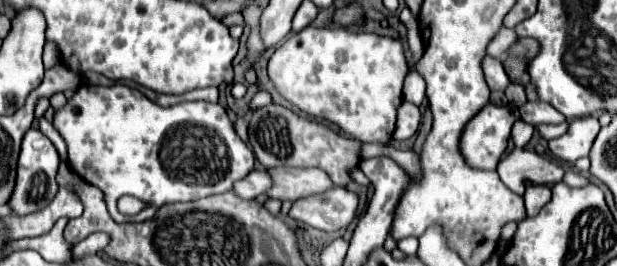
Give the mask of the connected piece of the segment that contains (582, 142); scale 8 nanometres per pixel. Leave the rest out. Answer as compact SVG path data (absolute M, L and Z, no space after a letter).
M582 117L578 121L570 121L568 133L558 139L552 139L548 143L548 147L556 157L560 157L568 163L574 163L576 159L586 157L590 153L592 143L598 135L596 129L598 129L596 117Z

